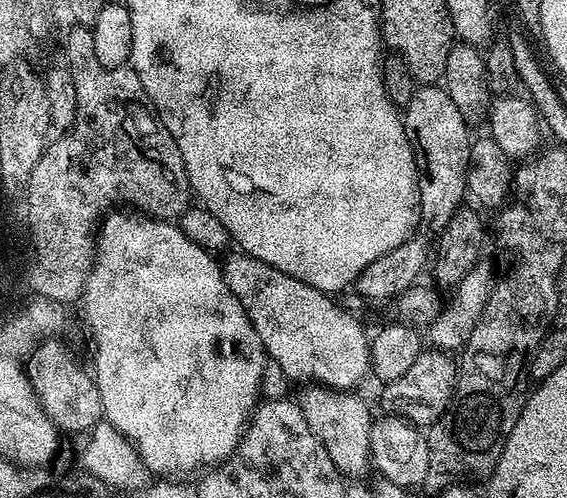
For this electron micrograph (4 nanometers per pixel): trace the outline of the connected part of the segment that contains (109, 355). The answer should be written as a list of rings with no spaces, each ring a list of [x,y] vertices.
[[[115,211],[104,215],[101,220],[102,225],[98,227],[95,261],[91,263],[91,272],[88,274],[88,281],[85,282],[86,289],[81,301],[81,310],[83,308],[87,328],[91,331],[91,340],[95,343],[95,368],[93,367],[95,385],[101,394],[104,417],[110,424],[117,426],[117,430],[121,430],[124,438],[134,444],[148,470],[156,477],[167,476],[159,478],[187,478],[183,476],[197,471],[198,468],[207,470],[212,466],[222,465],[233,455],[260,403],[259,387],[263,384],[263,371],[266,370],[267,364],[269,368],[269,357],[261,342],[261,334],[253,330],[249,314],[245,314],[241,302],[237,302],[233,290],[229,290],[229,286],[223,280],[220,261],[211,252],[190,241],[178,223],[154,218],[148,214],[130,216],[127,212]]]

